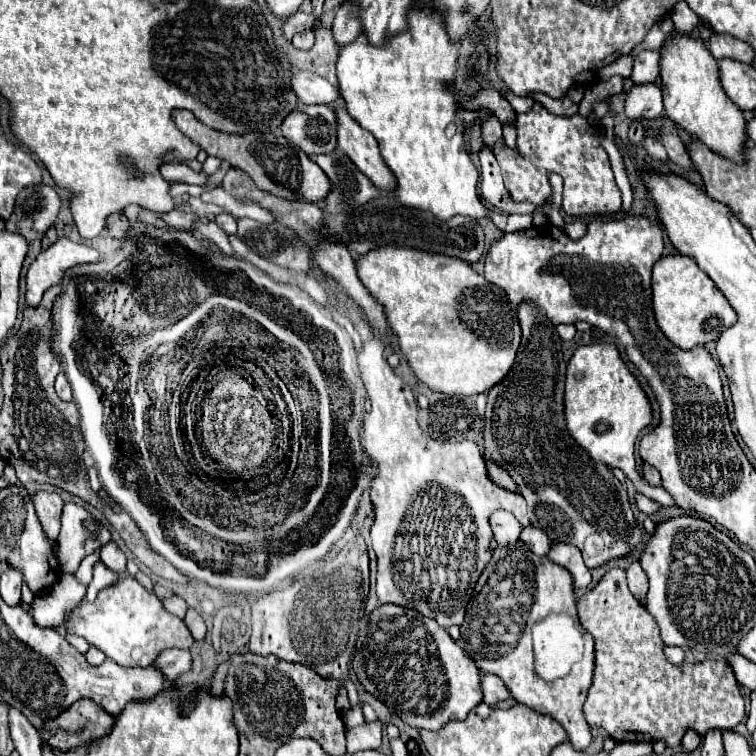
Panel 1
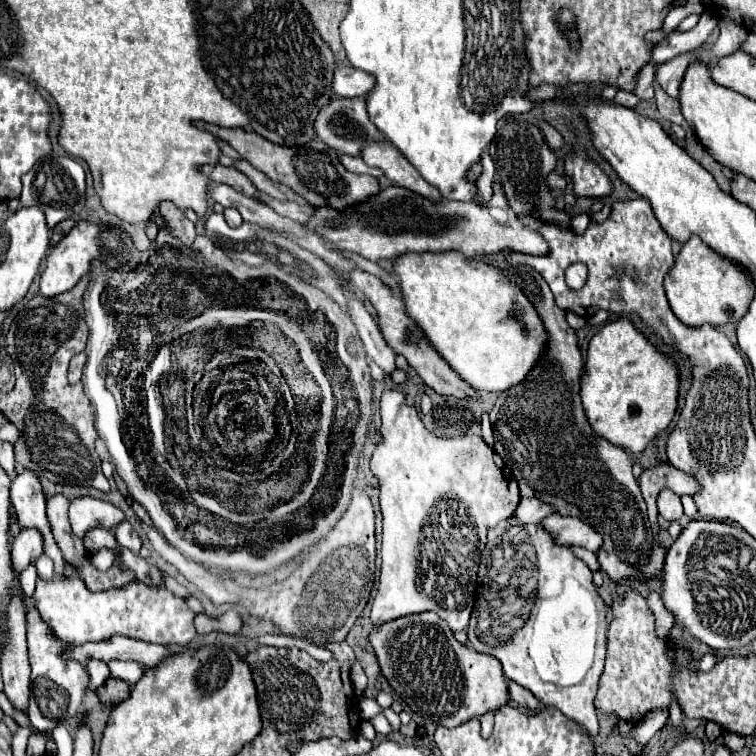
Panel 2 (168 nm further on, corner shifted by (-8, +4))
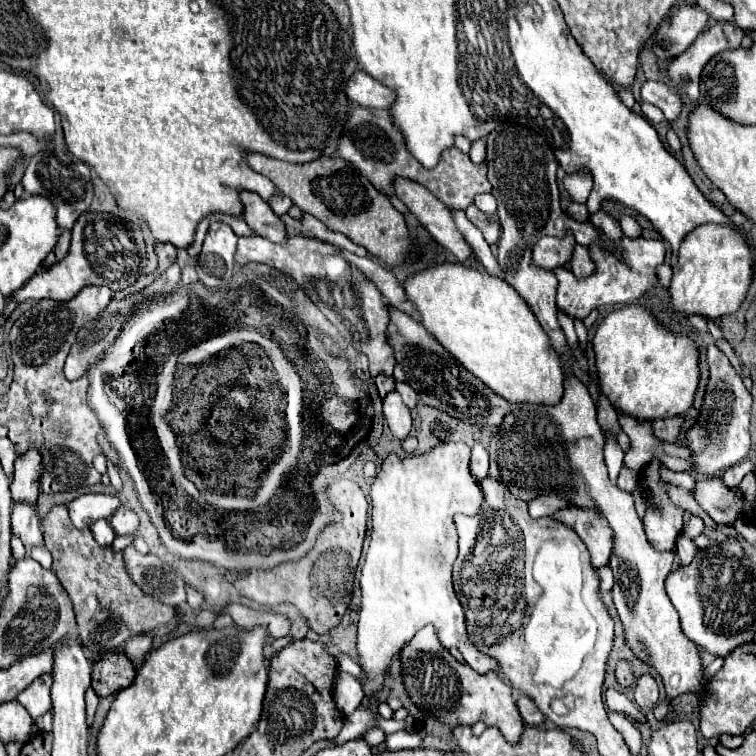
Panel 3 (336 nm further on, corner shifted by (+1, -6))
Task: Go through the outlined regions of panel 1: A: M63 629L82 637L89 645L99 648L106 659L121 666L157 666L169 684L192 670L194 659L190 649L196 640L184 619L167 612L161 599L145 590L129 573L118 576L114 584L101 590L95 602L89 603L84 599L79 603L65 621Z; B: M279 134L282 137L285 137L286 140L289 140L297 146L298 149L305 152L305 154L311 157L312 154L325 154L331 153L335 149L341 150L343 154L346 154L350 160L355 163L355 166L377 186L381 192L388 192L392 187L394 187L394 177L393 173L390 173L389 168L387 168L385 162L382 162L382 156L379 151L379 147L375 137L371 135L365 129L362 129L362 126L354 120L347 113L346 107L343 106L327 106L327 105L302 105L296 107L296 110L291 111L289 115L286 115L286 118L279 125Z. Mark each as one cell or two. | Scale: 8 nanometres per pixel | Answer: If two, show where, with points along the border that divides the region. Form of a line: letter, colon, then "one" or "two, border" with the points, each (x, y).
A: two, border (189, 650), (186, 648), (167, 649), (155, 660), (155, 664)
B: two, border (333, 106), (332, 110), (336, 122), (336, 148)

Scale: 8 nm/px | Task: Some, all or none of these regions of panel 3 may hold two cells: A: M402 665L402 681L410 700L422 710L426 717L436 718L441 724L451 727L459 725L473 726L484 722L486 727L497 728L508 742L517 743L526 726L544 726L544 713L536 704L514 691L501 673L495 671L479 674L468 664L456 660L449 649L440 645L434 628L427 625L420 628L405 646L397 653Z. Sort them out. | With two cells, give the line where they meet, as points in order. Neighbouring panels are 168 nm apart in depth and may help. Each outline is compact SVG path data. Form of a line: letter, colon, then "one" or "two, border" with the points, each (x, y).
A: two, border (516, 695), (515, 705), (519, 716), (526, 725)

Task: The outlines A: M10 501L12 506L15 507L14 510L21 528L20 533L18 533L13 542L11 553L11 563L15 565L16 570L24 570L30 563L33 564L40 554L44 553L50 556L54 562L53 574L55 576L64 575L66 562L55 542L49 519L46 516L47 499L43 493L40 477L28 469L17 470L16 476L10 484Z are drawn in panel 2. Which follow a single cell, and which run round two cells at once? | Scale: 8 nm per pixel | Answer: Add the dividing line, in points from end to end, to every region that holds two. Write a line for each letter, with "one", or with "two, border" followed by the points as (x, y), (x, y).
A: two, border (21, 529), (25, 526), (35, 526), (40, 531), (43, 539), (44, 552)

